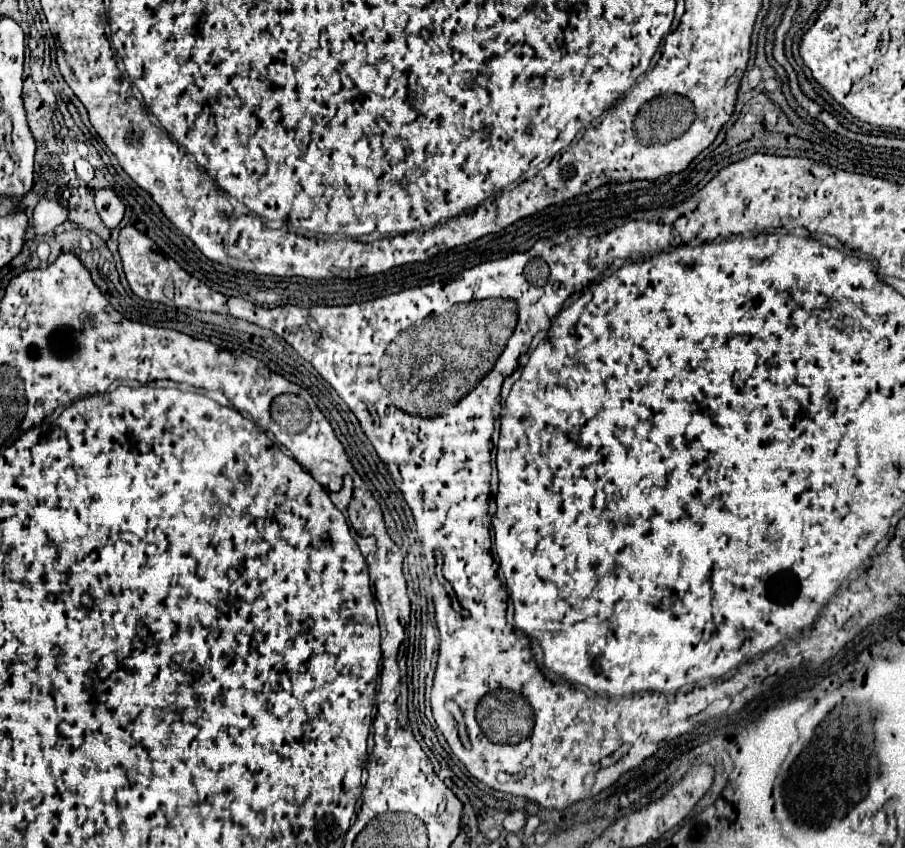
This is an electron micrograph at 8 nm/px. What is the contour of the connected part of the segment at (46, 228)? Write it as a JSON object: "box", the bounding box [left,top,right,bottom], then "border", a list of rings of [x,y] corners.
{"box":[30,200,68,236],"border":[[[40,200],[34,208],[34,216],[30,222],[30,228],[36,236],[48,236],[54,234],[64,222],[68,220],[68,208],[54,200]]]}

